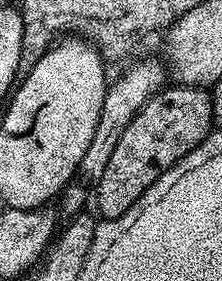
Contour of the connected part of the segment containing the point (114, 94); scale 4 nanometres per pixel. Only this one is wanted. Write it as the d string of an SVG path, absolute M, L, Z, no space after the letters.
M160 57L158 58L145 58L142 62L127 67L114 83L112 81L106 87L103 109L99 114L99 123L98 127L95 128L94 139L91 140L86 155L82 157L77 165L72 183L69 183L59 196L59 203L61 202L59 212L64 219L68 220L86 209L86 189L94 189L99 180L103 178L104 169L107 168L108 161L111 160L111 155L115 152L120 137L123 136L123 131L127 129L127 124L131 124L131 120L135 120L135 116L148 104L149 99L154 94L166 89L165 74L167 78L167 66Z

